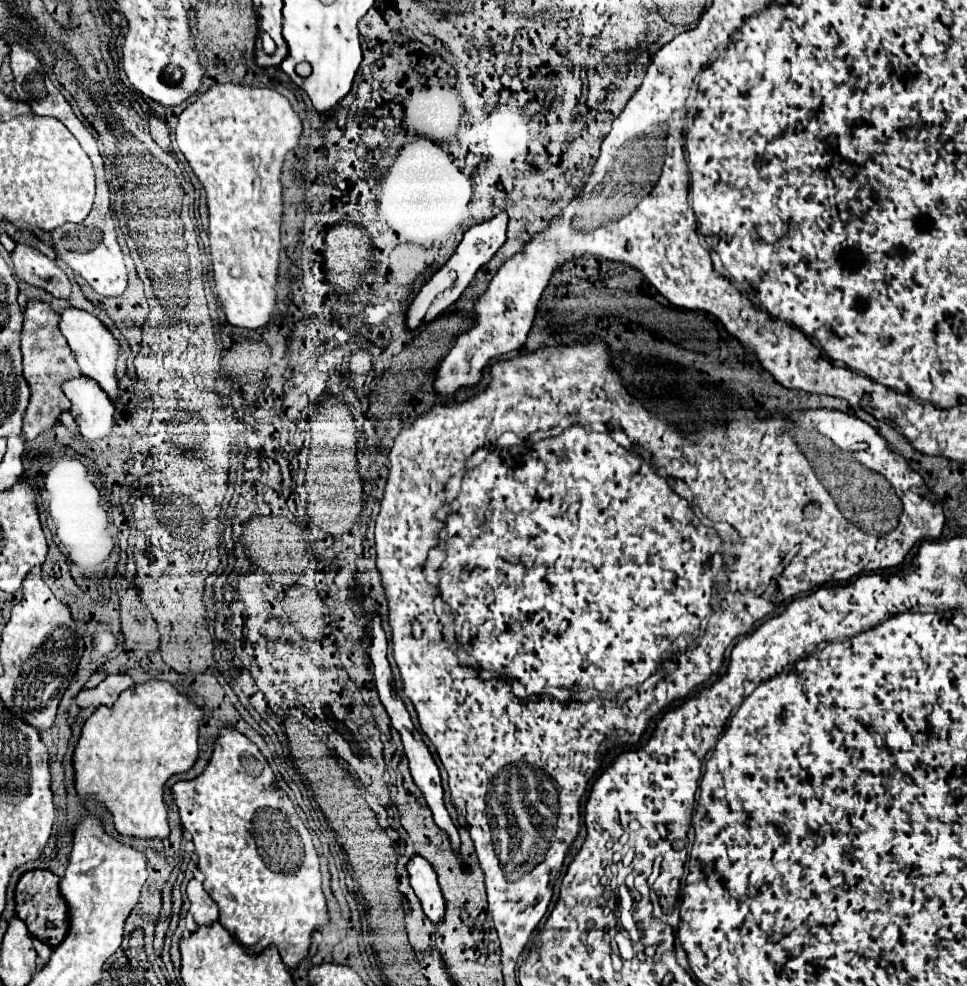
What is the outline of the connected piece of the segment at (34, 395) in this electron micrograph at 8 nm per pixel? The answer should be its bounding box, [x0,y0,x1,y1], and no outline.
[20,299,82,443]

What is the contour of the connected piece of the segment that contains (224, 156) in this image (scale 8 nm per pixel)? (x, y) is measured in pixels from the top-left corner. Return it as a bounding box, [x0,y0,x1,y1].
[178,83,302,329]

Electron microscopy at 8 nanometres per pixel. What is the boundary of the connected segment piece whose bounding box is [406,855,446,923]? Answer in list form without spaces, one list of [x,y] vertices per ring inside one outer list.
[[[414,855],[408,861],[406,869],[408,869],[408,875],[410,875],[410,885],[412,885],[416,897],[422,903],[424,915],[432,923],[440,923],[444,919],[446,899],[444,899],[444,895],[440,891],[440,885],[438,885],[438,879],[436,879],[436,871],[420,855]]]

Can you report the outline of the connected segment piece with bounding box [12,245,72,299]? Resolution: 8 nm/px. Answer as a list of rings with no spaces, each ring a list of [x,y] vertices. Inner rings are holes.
[[[16,245],[12,253],[12,263],[16,275],[26,281],[28,285],[46,289],[56,299],[68,299],[72,283],[68,275],[46,255],[40,251],[28,247],[28,245]]]

